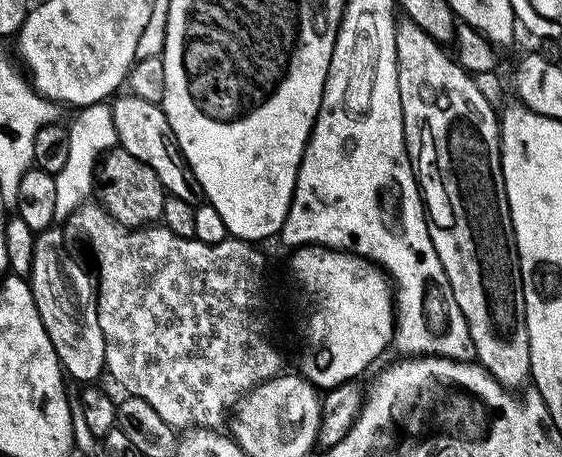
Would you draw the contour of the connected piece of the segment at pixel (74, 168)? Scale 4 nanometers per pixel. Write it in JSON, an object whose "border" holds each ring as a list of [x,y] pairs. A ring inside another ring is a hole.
{"border":[[[97,102],[83,106],[71,122],[68,122],[68,160],[64,168],[54,174],[56,180],[56,219],[68,220],[95,193],[96,171],[100,159],[118,146],[116,124],[112,118],[111,103]]]}

